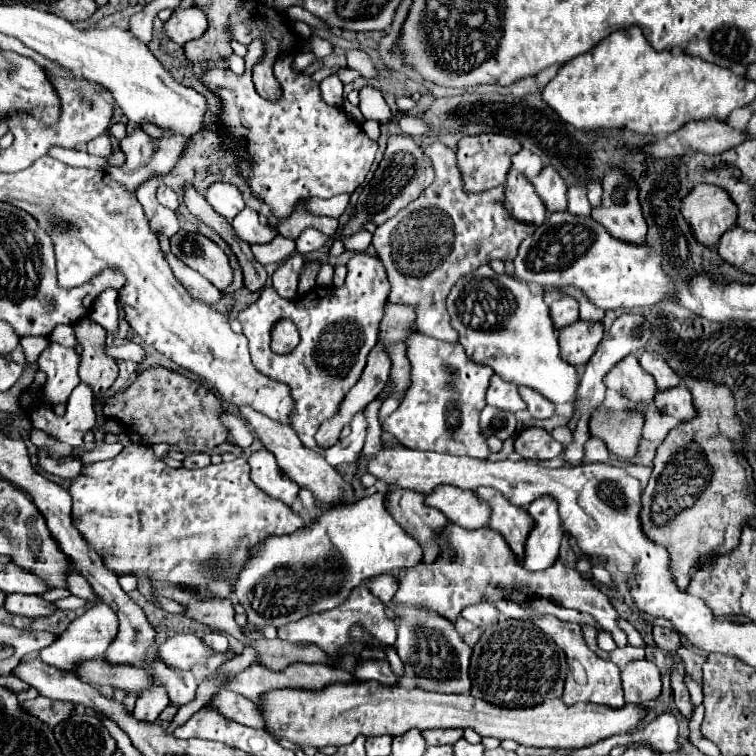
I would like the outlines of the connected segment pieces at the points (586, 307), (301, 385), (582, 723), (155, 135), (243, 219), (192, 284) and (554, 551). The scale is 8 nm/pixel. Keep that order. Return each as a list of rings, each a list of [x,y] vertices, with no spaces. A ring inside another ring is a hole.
[[[565,287],[565,289],[555,289],[555,291],[565,291],[567,295],[571,295],[579,301],[579,307],[581,307],[579,315],[581,315],[583,321],[601,321],[605,317],[605,311],[599,309],[599,307],[595,307],[579,289]]]
[[[355,253],[349,261],[347,281],[341,289],[325,289],[325,295],[317,297],[319,293],[315,287],[297,301],[289,301],[279,297],[273,287],[265,287],[253,305],[239,311],[237,319],[243,325],[243,335],[249,339],[255,369],[291,387],[295,399],[295,415],[291,425],[305,447],[323,453],[313,437],[319,425],[339,411],[343,397],[361,377],[367,355],[377,343],[389,289],[391,287],[381,259],[367,253]],[[279,319],[291,319],[301,335],[301,343],[287,355],[277,355],[269,349],[271,325],[275,325]]]
[[[363,681],[363,683],[335,683],[327,687],[323,693],[311,693],[311,691],[271,691],[271,695],[263,695],[263,705],[259,705],[265,723],[271,733],[277,733],[289,741],[293,741],[299,747],[325,747],[325,745],[347,745],[351,743],[359,733],[369,735],[403,735],[407,729],[467,729],[471,727],[479,735],[497,737],[497,739],[513,739],[519,745],[525,747],[549,747],[549,749],[573,749],[573,747],[589,747],[595,745],[601,739],[607,739],[611,735],[627,733],[629,729],[635,729],[645,709],[639,705],[625,705],[621,709],[611,709],[607,705],[591,705],[591,703],[577,703],[577,705],[565,705],[561,699],[551,699],[547,703],[527,707],[527,709],[503,709],[495,707],[491,703],[483,703],[483,699],[477,699],[473,695],[445,695],[445,693],[431,693],[431,691],[419,691],[405,689],[405,687],[387,687],[375,681]]]
[[[143,121],[143,123],[141,123],[141,129],[143,129],[151,139],[163,139],[163,137],[173,135],[171,131],[165,131],[163,127],[157,127],[155,123],[149,123],[149,121]]]
[[[245,207],[237,215],[237,219],[231,221],[231,225],[233,225],[235,233],[250,245],[268,243],[277,235],[277,231],[269,225],[261,225],[257,219],[257,213],[249,207]]]
[[[165,253],[165,259],[175,275],[175,279],[179,279],[179,283],[187,289],[187,293],[193,299],[199,299],[203,303],[215,303],[221,299],[221,291],[215,289],[207,279],[203,279],[197,271],[193,271],[191,267],[187,267],[185,263],[181,263],[173,253]]]
[[[537,499],[529,505],[527,513],[533,517],[535,525],[525,541],[523,567],[527,571],[539,571],[551,567],[559,557],[559,545],[563,539],[563,529],[559,523],[559,513],[553,499]]]

